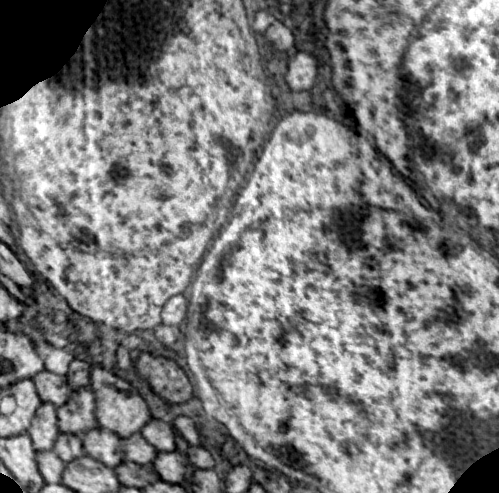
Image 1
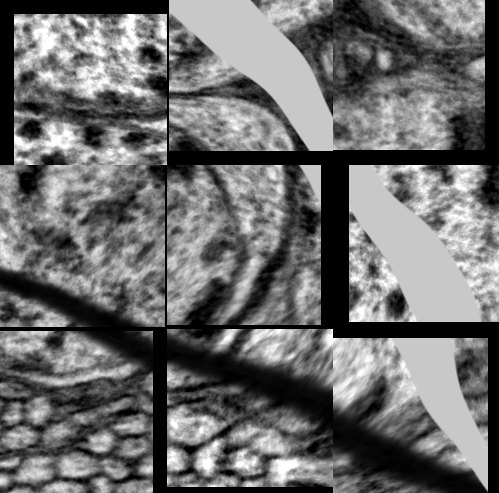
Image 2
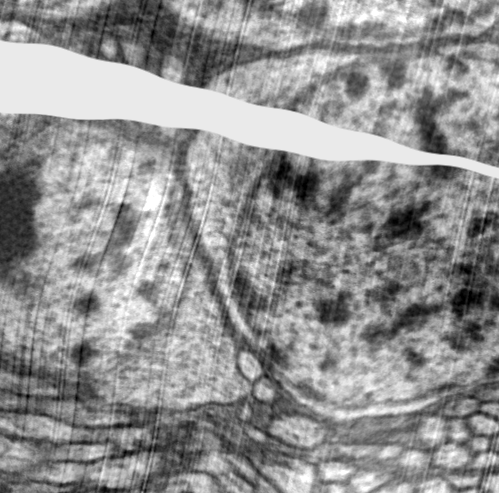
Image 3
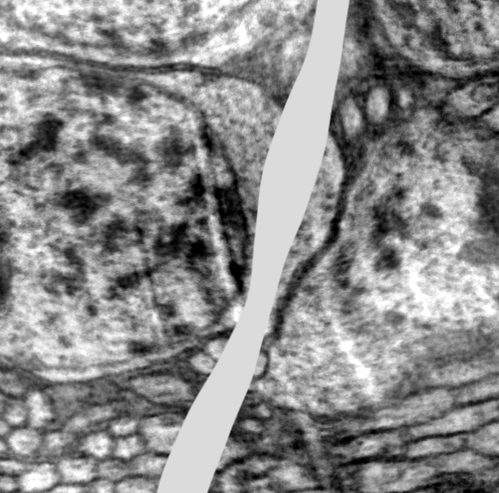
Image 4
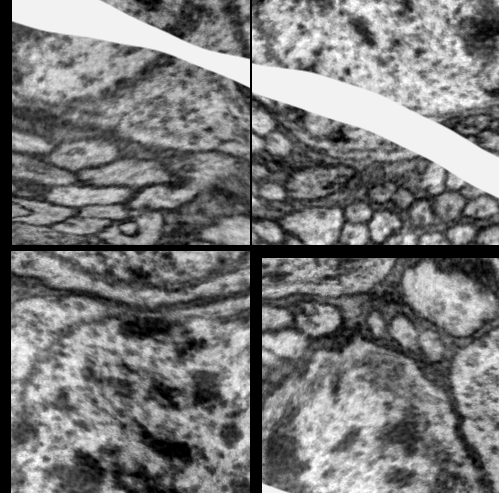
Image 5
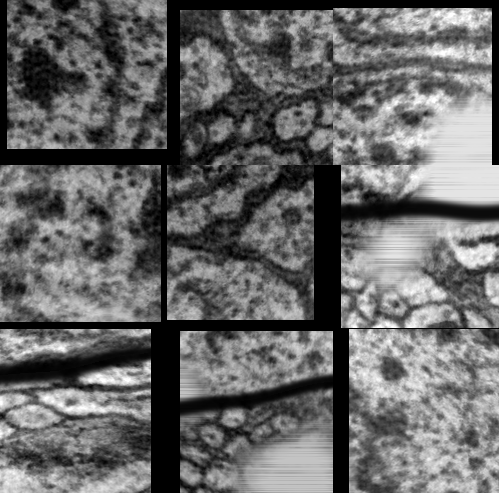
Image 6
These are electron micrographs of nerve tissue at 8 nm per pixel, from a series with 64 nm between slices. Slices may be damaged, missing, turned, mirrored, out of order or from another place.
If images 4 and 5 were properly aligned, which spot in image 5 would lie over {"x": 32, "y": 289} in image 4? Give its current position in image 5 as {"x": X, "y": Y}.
{"x": 441, "y": 51}

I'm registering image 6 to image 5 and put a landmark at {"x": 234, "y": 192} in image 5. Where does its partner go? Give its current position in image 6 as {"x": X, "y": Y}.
{"x": 430, "y": 243}

